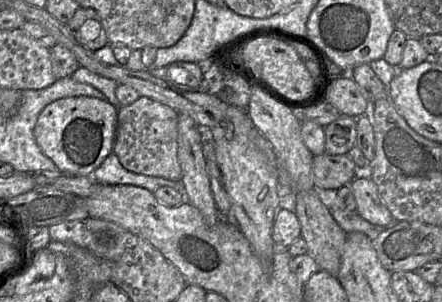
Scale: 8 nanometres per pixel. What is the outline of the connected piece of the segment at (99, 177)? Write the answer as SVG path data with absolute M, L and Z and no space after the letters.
M112 151L103 163L93 172L93 179L99 184L133 185L155 192L158 188L168 186L178 190L185 196L182 178L180 181L171 181L162 177L141 175L126 170Z

